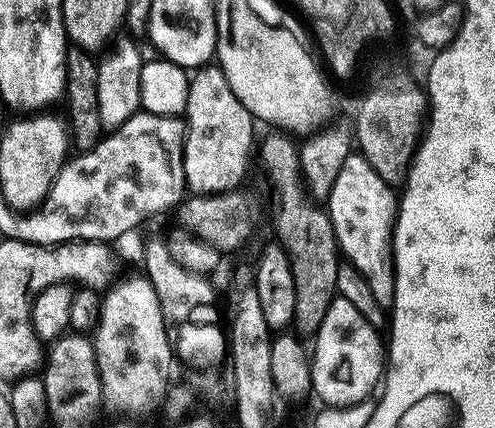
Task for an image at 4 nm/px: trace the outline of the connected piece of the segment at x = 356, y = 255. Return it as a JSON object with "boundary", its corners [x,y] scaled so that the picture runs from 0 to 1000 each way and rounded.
{"boundary":[[[711,360],[699,371],[695,388],[687,388],[687,407],[679,407],[679,425],[671,435],[663,470],[667,516],[683,558],[685,582],[697,593],[697,600],[701,593],[707,603],[705,614],[727,631],[727,640],[743,659],[743,668],[752,668],[752,696],[760,696],[760,706],[776,724],[794,722],[796,680],[800,678],[792,572],[796,519],[804,509],[808,467],[800,449],[794,449],[796,444],[790,430],[768,416],[768,407],[760,407],[760,397],[752,397],[752,388],[733,364]]]}

